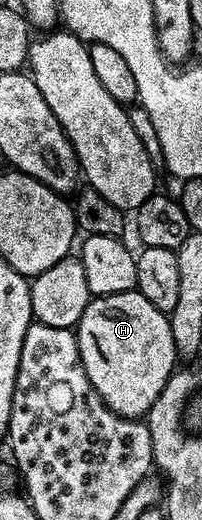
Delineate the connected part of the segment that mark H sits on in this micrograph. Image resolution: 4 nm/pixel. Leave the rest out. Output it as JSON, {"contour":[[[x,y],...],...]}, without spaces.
{"contour":[[[137,291],[94,297],[84,307],[84,315],[76,326],[76,336],[84,371],[108,408],[122,417],[145,418],[156,403],[160,391],[164,391],[168,379],[174,374],[174,360],[180,357],[172,339],[169,316],[152,307],[152,303],[148,303],[148,299],[144,299],[144,295]]]}

